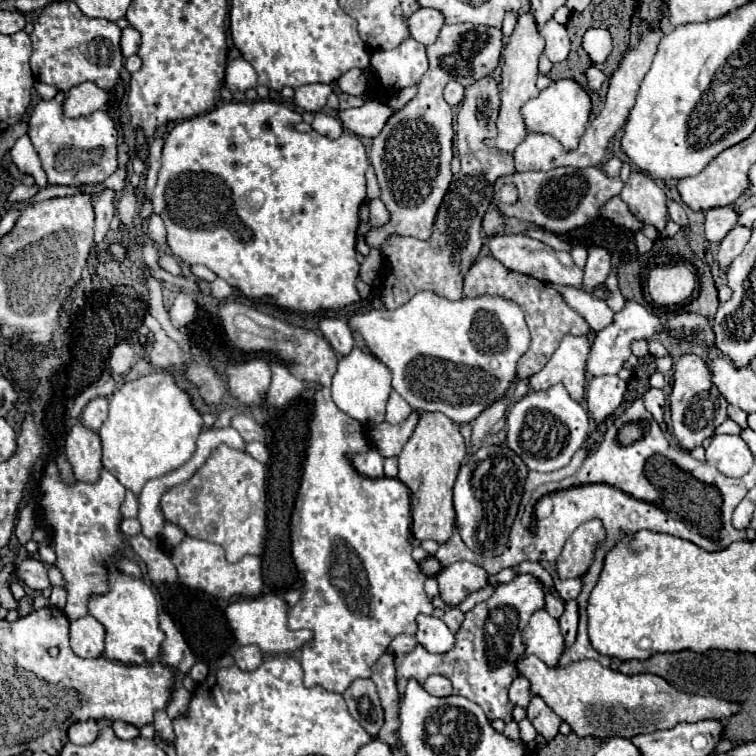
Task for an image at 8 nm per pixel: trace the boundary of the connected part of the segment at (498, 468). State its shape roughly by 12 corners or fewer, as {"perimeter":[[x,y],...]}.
{"perimeter":[[480,447],[454,485],[456,527],[476,553],[500,555],[526,465]]}

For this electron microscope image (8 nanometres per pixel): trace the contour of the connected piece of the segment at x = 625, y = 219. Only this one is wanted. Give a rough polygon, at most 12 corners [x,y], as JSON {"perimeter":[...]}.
{"perimeter":[[612,197],[602,207],[602,217],[640,231],[644,223],[632,215],[630,207]]}

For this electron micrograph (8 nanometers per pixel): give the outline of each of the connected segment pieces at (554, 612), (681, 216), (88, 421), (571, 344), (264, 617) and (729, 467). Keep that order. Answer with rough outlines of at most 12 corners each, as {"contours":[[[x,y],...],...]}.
{"contours":[[[546,593],[546,611],[560,619],[564,603],[552,593]],[[668,201],[668,215],[678,225],[688,225],[680,203]],[[96,397],[84,407],[80,423],[98,433],[108,417],[108,399]],[[566,335],[546,367],[530,377],[540,391],[562,383],[582,401],[590,341]],[[270,593],[226,609],[238,645],[292,653],[312,631],[288,629],[288,603]],[[714,435],[706,461],[728,477],[750,471],[754,455],[740,435]]]}

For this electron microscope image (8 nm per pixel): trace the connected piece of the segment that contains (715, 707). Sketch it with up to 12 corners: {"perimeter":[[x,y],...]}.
{"perimeter":[[516,659],[530,693],[580,737],[624,737],[740,703],[582,659]]}

